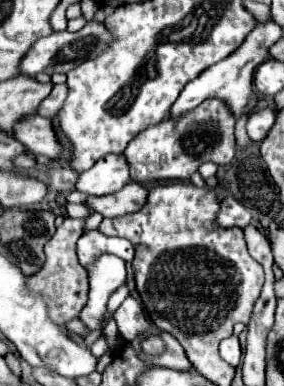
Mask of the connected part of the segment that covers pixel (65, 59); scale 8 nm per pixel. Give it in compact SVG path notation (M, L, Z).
M89 21L81 31L69 33L69 31L53 31L53 35L41 37L33 43L33 47L27 51L25 59L21 61L21 73L33 77L35 73L69 73L77 63L83 63L85 59L95 59L97 55L105 53L105 49L113 43L113 33L105 27L101 21Z

